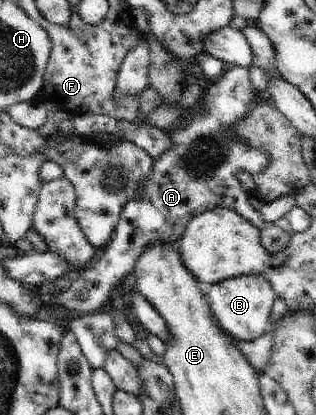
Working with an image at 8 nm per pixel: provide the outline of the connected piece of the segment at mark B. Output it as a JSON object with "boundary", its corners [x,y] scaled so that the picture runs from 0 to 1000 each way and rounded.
{"boundary":[[[769,663],[665,687],[655,725],[677,766],[712,800],[750,822],[794,824],[845,800],[873,716],[839,663]]]}

